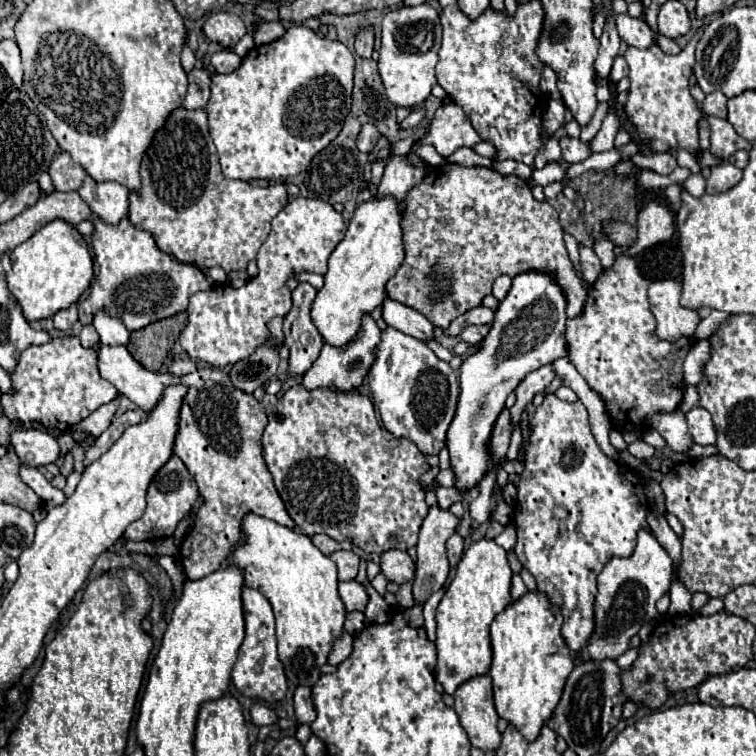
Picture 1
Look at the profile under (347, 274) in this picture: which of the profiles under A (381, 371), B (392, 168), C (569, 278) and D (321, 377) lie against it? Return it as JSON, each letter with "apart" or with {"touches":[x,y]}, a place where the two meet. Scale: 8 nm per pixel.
{"A":"apart","B":{"touches":[391,195]},"C":{"touches":[404,250]},"D":{"touches":[352,338]}}

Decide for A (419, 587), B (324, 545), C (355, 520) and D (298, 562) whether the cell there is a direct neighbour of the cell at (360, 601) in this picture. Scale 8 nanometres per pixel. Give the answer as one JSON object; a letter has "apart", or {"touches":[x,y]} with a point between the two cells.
{"A":"apart","B":"apart","C":"apart","D":{"touches":[340,598]}}

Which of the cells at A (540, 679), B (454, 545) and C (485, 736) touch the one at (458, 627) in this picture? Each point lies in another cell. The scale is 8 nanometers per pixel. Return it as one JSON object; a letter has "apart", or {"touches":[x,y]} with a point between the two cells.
{"A":{"touches":[490,636]},"B":{"touches":[460,559]},"C":{"touches":[469,679]}}

